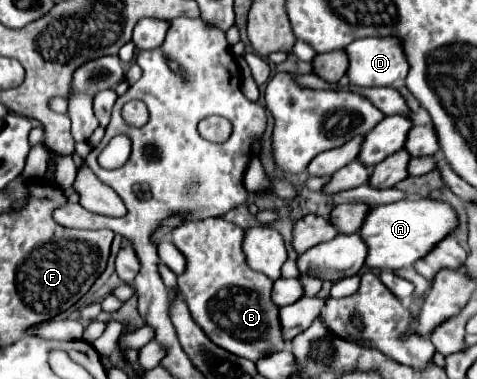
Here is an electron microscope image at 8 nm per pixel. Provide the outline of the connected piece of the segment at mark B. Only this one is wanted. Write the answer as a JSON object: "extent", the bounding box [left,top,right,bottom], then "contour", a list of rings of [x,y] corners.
{"extent":[171,217,287,363],"contour":[[[221,217],[183,223],[177,229],[173,229],[173,233],[171,233],[175,247],[179,247],[179,251],[183,251],[183,255],[187,257],[187,271],[183,275],[179,275],[177,281],[179,281],[181,297],[185,299],[195,323],[203,329],[203,333],[215,345],[219,345],[221,349],[225,349],[237,357],[245,357],[255,363],[263,355],[287,349],[287,345],[281,335],[279,307],[271,299],[273,281],[267,279],[265,275],[259,275],[257,271],[253,271],[247,265],[245,255],[243,255],[243,247],[241,247],[243,237],[245,237],[245,231],[241,227],[237,227],[235,223],[229,223]]]}

